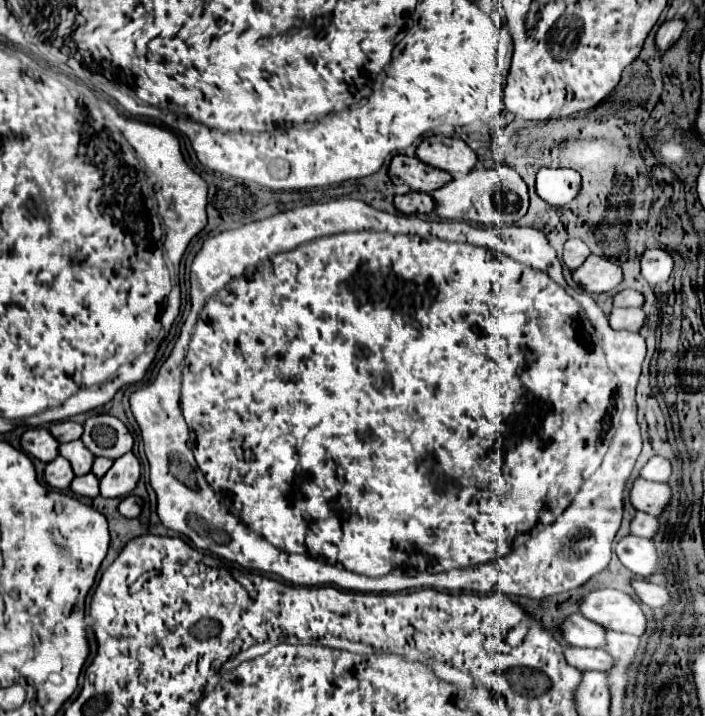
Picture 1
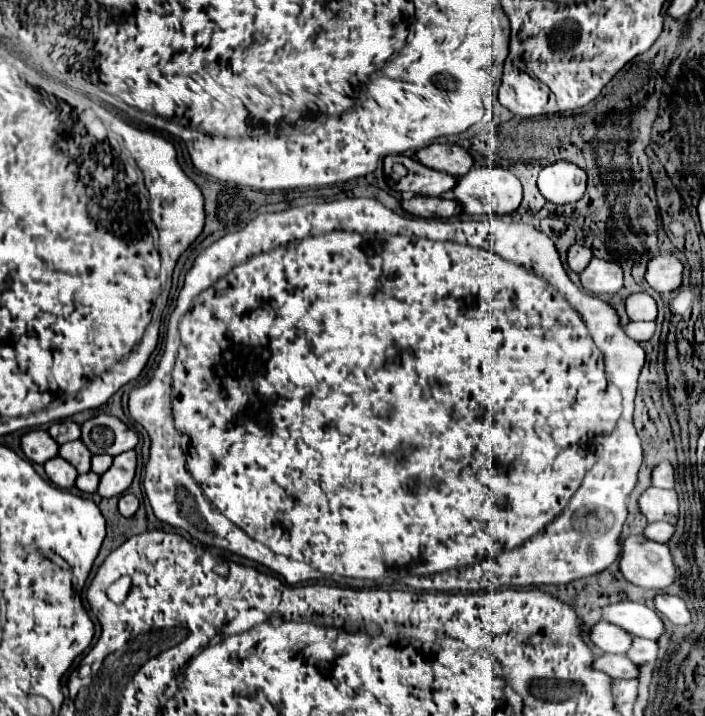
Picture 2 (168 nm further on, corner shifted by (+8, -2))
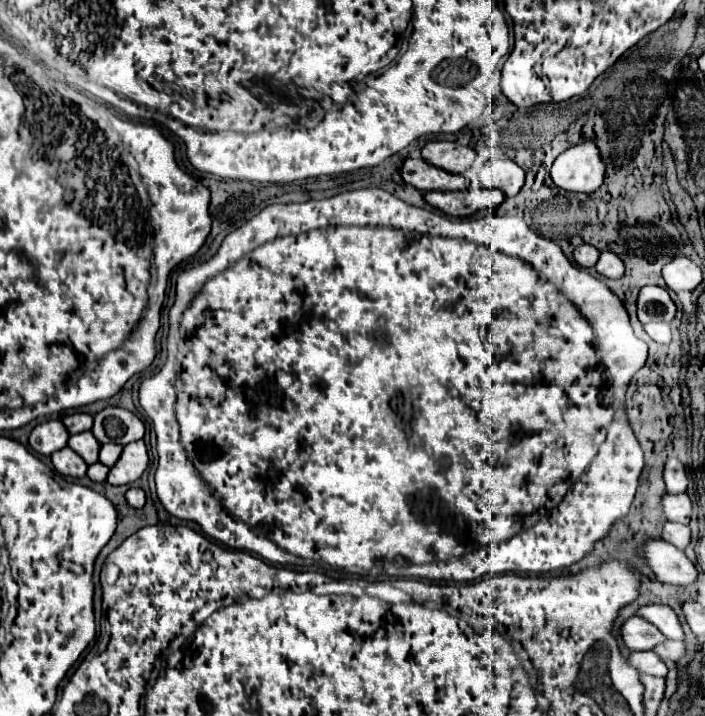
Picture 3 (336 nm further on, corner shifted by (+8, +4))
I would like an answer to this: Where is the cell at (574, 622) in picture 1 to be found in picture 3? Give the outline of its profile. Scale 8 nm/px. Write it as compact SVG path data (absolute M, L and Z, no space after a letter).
M637 615L623 621L623 625L617 631L617 637L631 651L649 651L649 649L653 649L657 643L661 643L665 639L659 633L659 629L655 629L647 621L641 621L641 617L637 617Z

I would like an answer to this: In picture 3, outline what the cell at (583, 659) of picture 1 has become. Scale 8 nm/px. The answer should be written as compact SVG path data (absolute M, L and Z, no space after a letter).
M633 651L633 653L629 653L627 663L631 667L639 669L639 673L647 673L647 675L655 675L655 677L667 675L665 663L653 651Z

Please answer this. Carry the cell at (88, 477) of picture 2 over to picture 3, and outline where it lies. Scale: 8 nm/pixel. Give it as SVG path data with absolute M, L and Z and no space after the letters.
M93 463L93 465L89 465L89 469L87 469L87 477L89 477L91 481L103 483L105 477L107 477L107 471L109 471L109 467L105 467L103 463Z

